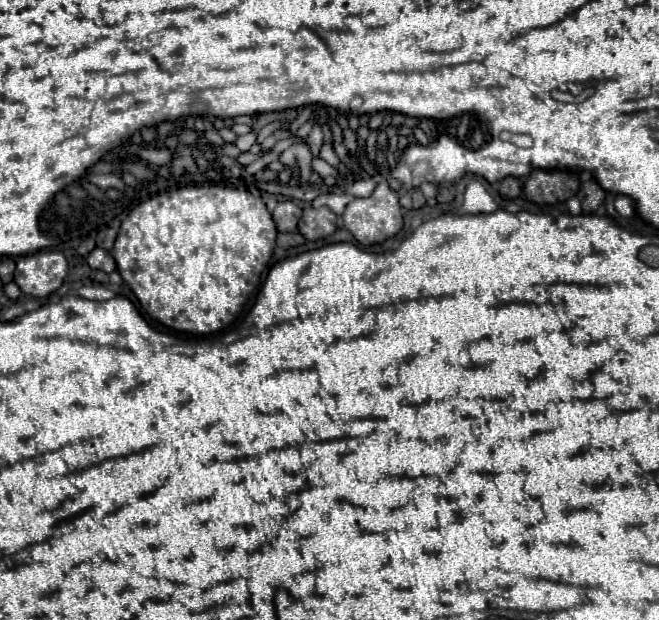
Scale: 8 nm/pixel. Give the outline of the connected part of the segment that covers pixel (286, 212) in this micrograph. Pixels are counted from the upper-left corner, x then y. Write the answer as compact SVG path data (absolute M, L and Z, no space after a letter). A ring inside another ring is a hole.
M280 201L276 205L276 209L272 211L272 217L274 217L274 223L278 227L280 233L286 233L286 231L296 231L296 225L302 217L302 209L292 203L292 201Z

